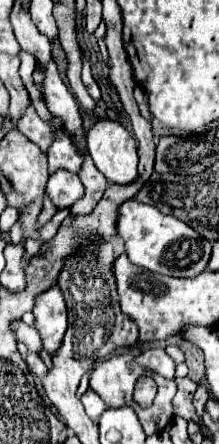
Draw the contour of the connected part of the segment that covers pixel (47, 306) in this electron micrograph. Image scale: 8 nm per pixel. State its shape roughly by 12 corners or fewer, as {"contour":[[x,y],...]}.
{"contour":[[57,285],[37,297],[33,313],[43,349],[53,355],[67,331]]}

